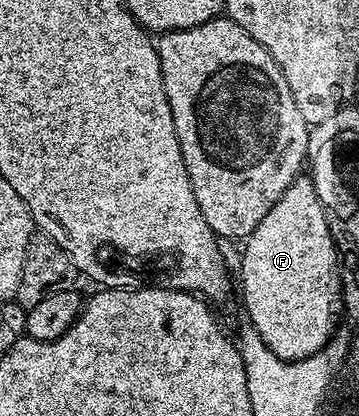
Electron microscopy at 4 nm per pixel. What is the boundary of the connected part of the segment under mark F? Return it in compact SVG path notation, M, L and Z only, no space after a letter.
M292 187L285 191L285 195L281 195L281 199L277 199L277 203L273 203L273 207L269 211L269 215L265 215L265 219L261 219L261 223L257 223L257 227L252 231L250 237L246 238L245 244L247 245L243 249L243 266L239 269L239 277L237 273L237 281L243 284L243 305L247 308L246 317L249 323L253 327L257 327L257 335L261 335L261 339L265 343L265 347L269 347L269 351L273 351L273 355L277 355L277 359L285 359L286 361L300 361L306 357L311 357L314 353L320 353L327 345L331 344L333 338L336 336L335 324L339 321L339 313L341 317L341 310L343 309L343 294L341 292L341 254L338 249L335 248L335 240L331 237L331 228L327 222L327 210L324 209L321 199L317 199L317 191L310 187L304 187L304 189L299 189L300 187Z

